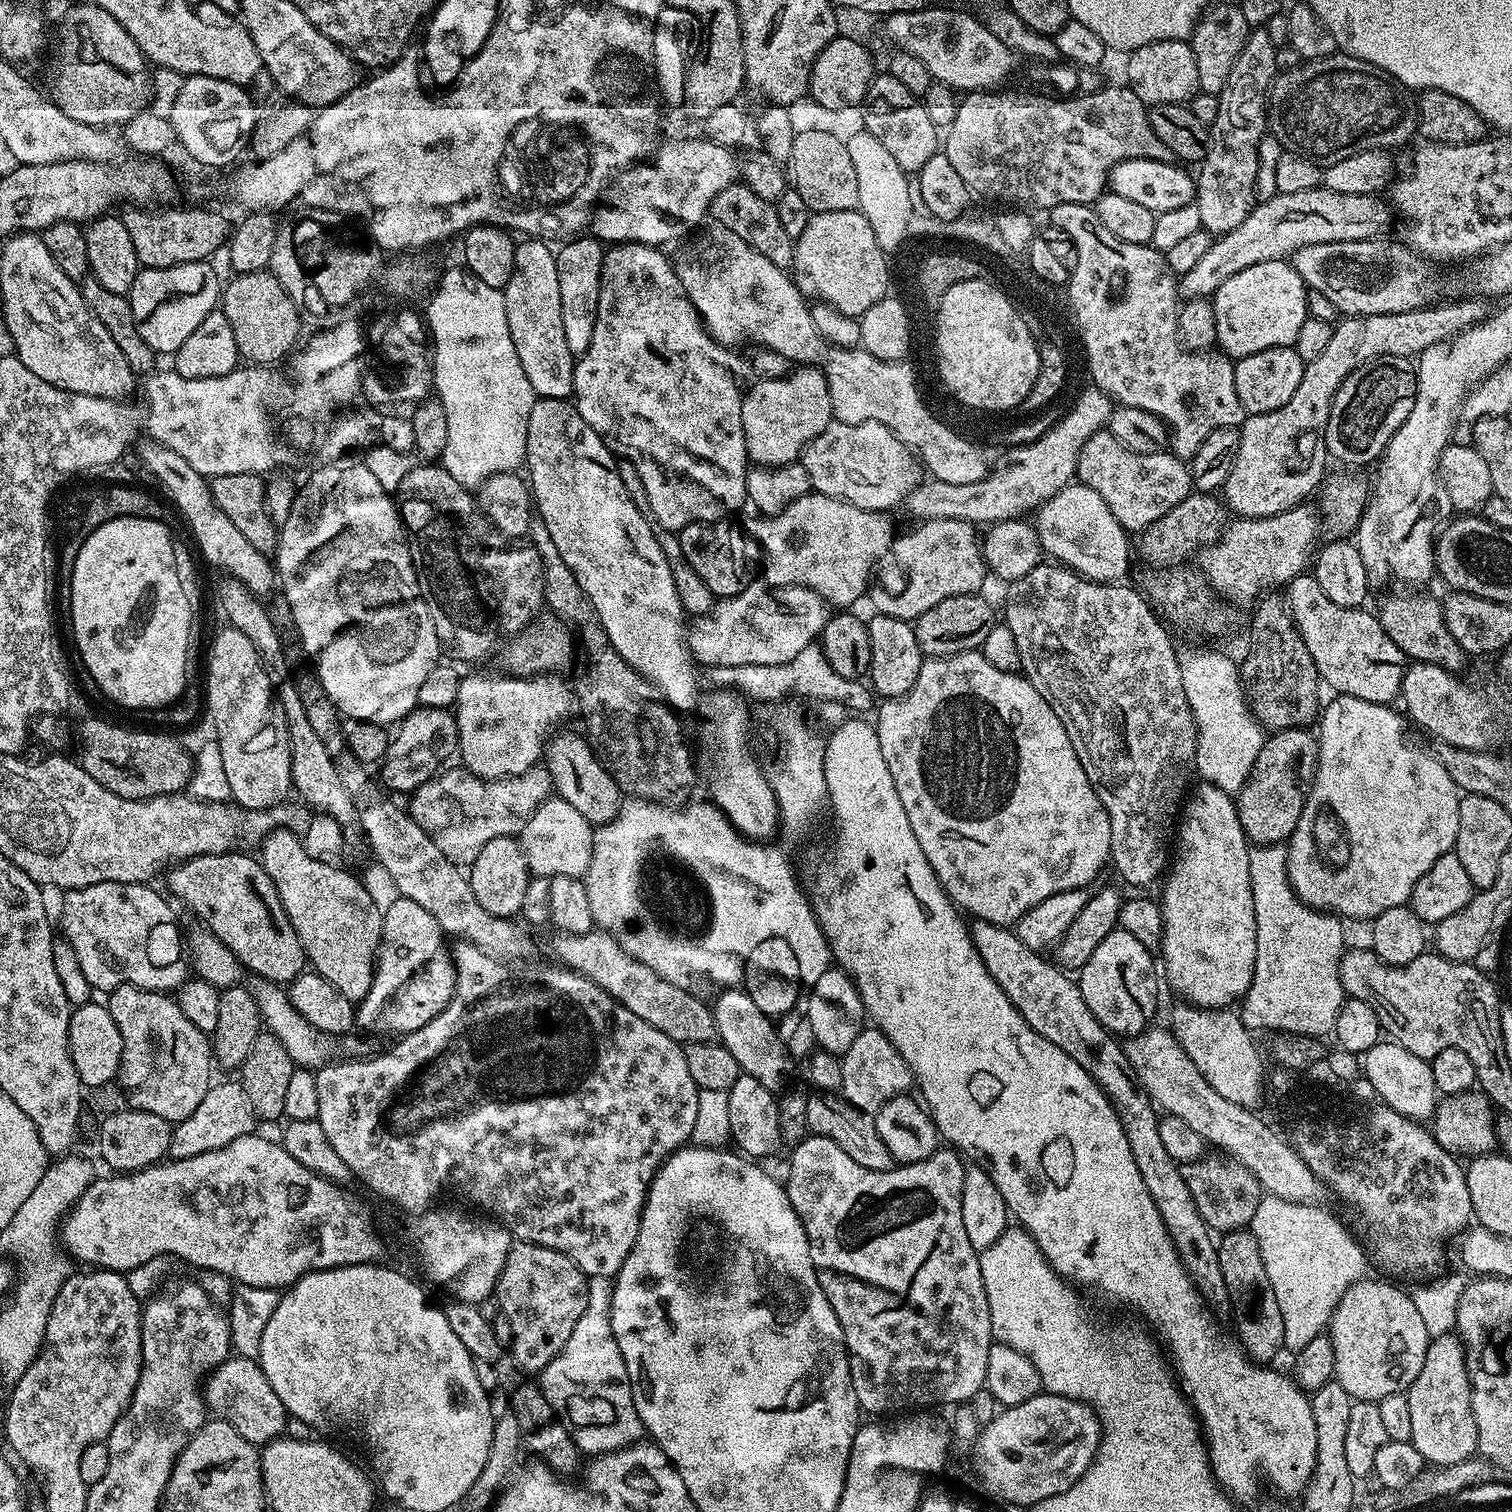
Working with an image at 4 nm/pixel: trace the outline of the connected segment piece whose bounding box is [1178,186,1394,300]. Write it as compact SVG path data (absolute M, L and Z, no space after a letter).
M1326 187L1301 190L1298 194L1277 192L1274 198L1257 203L1239 226L1224 236L1215 237L1212 246L1198 258L1197 264L1178 277L1178 287L1184 300L1203 300L1215 296L1226 278L1234 278L1238 270L1258 262L1283 260L1302 246L1322 242L1358 242L1383 237L1392 224L1394 209L1379 195L1338 194Z

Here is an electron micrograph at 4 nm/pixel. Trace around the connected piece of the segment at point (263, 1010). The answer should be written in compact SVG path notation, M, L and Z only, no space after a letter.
M257 979L255 983L256 985L251 985L250 991L260 1011L263 1027L274 1033L282 1042L282 1046L286 1046L286 1054L290 1054L296 1068L315 1070L324 1064L331 1064L341 1055L341 1053L339 1054L340 1048L344 1051L343 1055L348 1058L364 1058L369 1055L368 1044L364 1040L359 1040L359 1038L364 1039L359 1035L348 1034L341 1039L339 1036L331 1036L310 1026L310 1022L306 1022L306 1018L302 1018L302 1014L298 1014L298 1010L294 1010L294 1006L288 1000L287 991L281 985L262 979Z

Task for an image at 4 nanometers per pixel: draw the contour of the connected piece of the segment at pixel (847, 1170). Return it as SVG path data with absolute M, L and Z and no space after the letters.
M809 1134L793 1148L796 1149L792 1152L792 1161L788 1164L788 1180L786 1179L788 1197L806 1230L818 1282L834 1314L838 1314L844 1344L848 1347L854 1394L861 1409L865 1413L900 1414L905 1410L928 1410L931 1409L928 1408L931 1404L955 1406L964 1401L972 1401L974 1394L978 1394L978 1390L986 1385L986 1362L990 1359L990 1346L994 1337L990 1322L990 1302L986 1298L986 1286L982 1282L980 1252L970 1246L970 1234L966 1234L966 1225L962 1223L962 1188L966 1164L961 1153L944 1146L922 1162L900 1164L886 1170L866 1170L866 1166L858 1166L858 1162L854 1162L854 1158L850 1158L850 1154L846 1154L846 1150L838 1146L838 1142L825 1136Z

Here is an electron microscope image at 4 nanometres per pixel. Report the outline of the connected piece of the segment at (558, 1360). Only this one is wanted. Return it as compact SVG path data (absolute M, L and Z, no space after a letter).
M593 1276L588 1281L588 1305L574 1326L570 1342L539 1373L538 1383L550 1406L568 1428L581 1453L617 1452L635 1444L645 1435L644 1423L634 1410L634 1394L626 1362L614 1342L610 1326L613 1281L607 1276Z

